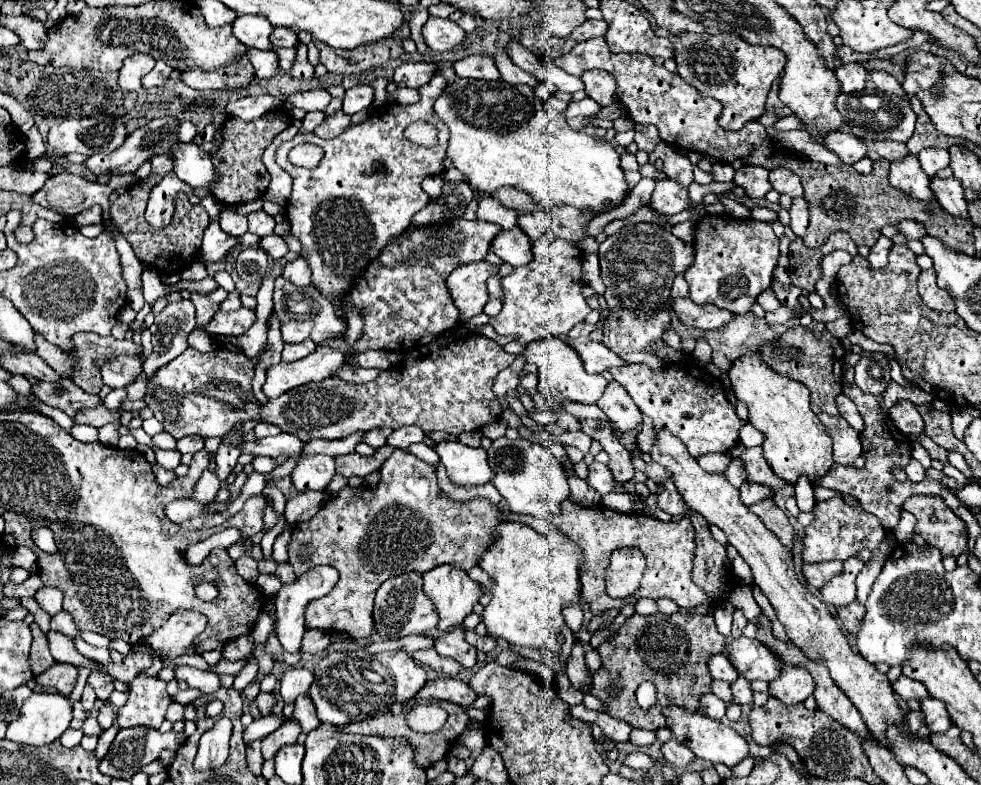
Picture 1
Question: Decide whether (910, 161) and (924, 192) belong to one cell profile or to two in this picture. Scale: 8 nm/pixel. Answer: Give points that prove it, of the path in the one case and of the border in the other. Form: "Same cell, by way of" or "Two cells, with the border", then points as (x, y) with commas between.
Same cell, by way of (917, 177)

